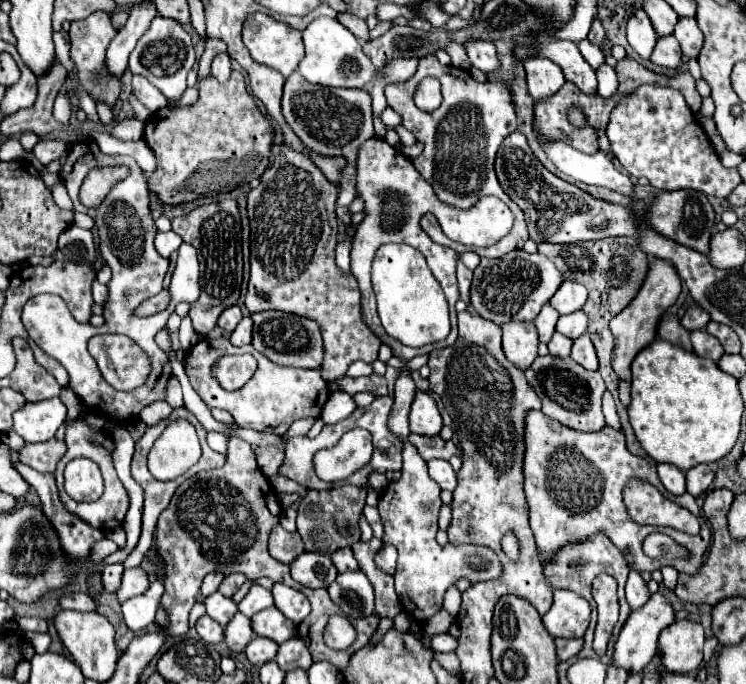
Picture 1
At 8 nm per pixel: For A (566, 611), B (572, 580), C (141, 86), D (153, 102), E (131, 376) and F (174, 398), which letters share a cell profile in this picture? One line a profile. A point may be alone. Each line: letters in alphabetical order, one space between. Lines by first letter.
A
B
C D
E
F

